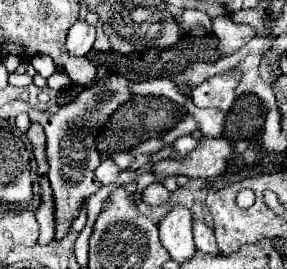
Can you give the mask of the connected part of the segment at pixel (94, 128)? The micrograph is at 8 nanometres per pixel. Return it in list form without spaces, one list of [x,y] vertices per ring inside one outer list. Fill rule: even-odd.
[[[108,73],[104,79],[96,79],[92,85],[84,87],[72,101],[58,107],[56,113],[28,105],[28,117],[44,127],[46,133],[46,157],[48,157],[48,179],[56,201],[56,239],[62,239],[72,223],[72,215],[80,209],[82,199],[90,197],[100,189],[94,177],[94,169],[100,165],[100,153],[96,147],[98,133],[102,125],[110,119],[110,113],[132,99],[130,81],[120,73]]]

